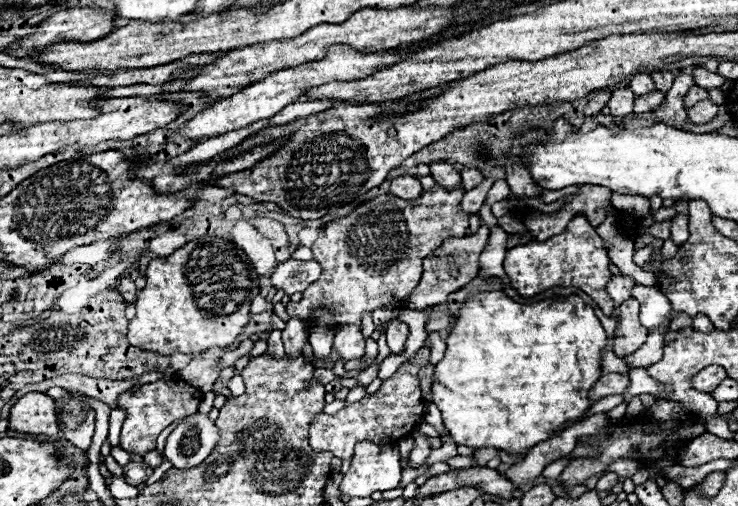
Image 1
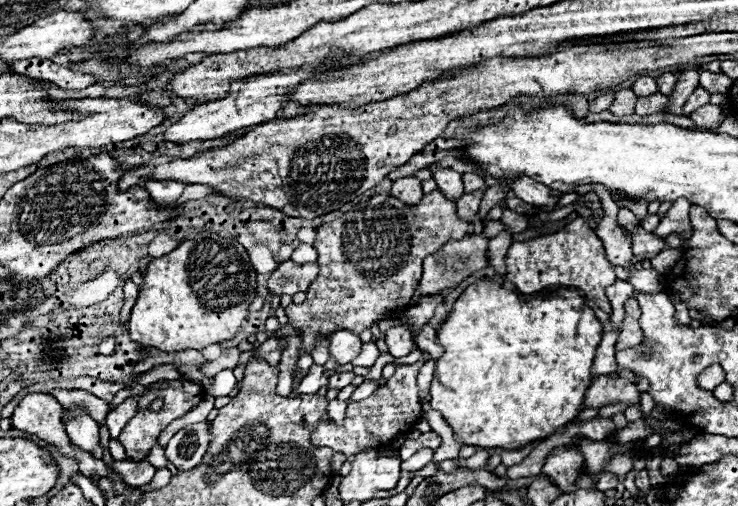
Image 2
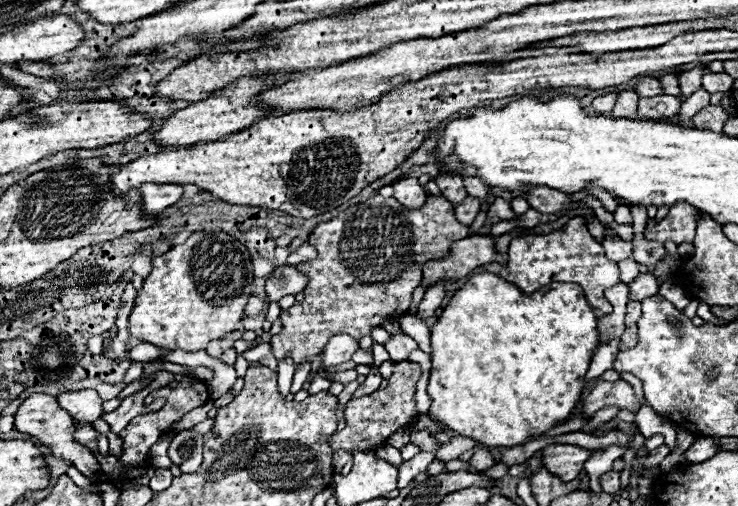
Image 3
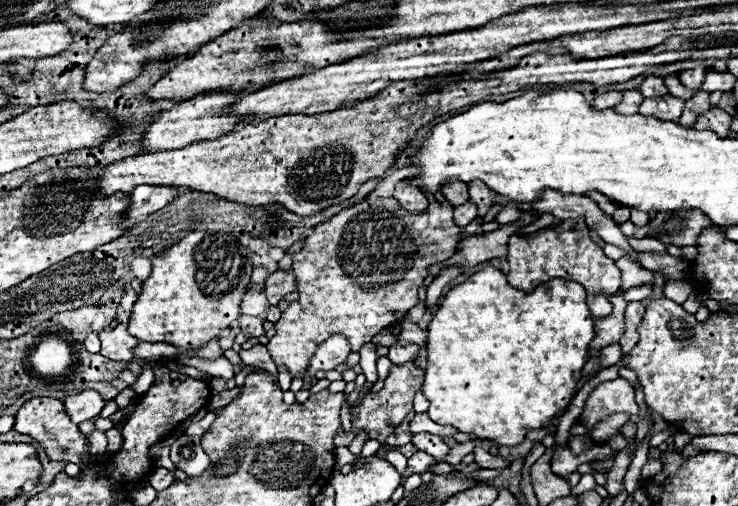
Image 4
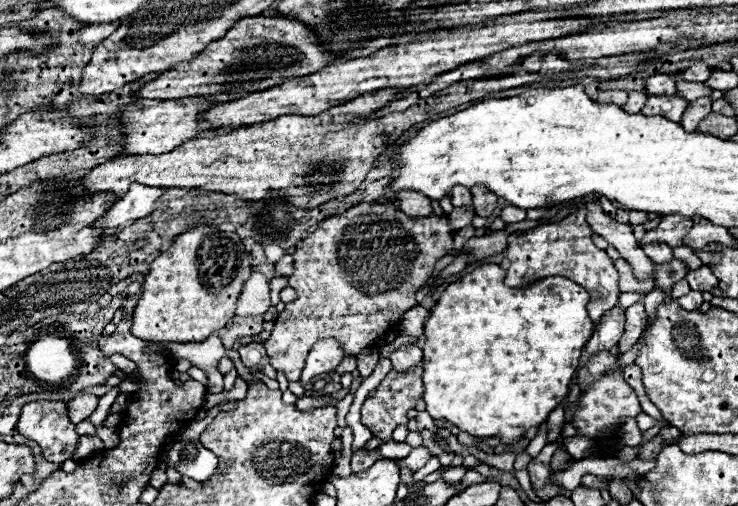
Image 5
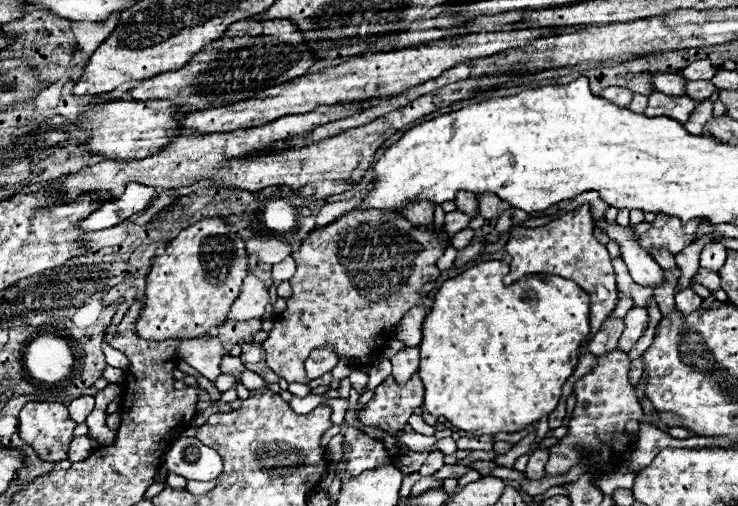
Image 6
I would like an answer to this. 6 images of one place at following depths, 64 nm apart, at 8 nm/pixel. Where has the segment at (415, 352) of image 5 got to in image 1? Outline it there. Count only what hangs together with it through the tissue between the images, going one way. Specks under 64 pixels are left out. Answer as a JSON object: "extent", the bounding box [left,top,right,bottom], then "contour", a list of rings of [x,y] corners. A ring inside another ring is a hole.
{"extent":[386,320,408,354],"contour":[[[390,320],[388,330],[386,330],[386,338],[388,338],[390,350],[394,354],[402,354],[406,338],[408,338],[408,326],[404,322],[400,322],[400,320]]]}

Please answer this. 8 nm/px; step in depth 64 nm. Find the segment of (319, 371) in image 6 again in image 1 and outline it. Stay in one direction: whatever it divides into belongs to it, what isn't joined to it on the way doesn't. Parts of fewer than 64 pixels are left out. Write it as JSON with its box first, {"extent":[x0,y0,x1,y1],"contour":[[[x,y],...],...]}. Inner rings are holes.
{"extent":[334,328,364,362],"contour":[[[338,328],[336,330],[336,336],[334,336],[334,348],[340,356],[342,362],[350,362],[350,360],[356,360],[364,354],[364,336],[360,332],[360,328]]]}

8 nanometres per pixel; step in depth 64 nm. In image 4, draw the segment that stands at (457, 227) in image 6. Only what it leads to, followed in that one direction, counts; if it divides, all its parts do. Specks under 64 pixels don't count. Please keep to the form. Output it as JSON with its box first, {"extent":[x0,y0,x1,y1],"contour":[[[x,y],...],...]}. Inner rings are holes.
{"extent":[454,204,478,228],"contour":[[[462,204],[462,206],[456,206],[454,208],[454,222],[456,222],[456,226],[460,226],[460,228],[464,228],[466,224],[470,224],[474,218],[476,218],[478,214],[476,214],[476,204]]]}

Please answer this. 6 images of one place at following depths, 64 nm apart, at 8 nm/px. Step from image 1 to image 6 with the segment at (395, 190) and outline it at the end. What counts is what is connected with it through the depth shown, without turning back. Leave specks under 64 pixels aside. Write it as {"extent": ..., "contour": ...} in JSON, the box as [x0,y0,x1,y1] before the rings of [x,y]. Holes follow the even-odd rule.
{"extent":[404,200,434,226],"contour":[[[424,200],[424,204],[412,204],[412,208],[404,212],[404,218],[414,226],[430,226],[434,218],[434,204],[428,204],[428,200]]]}

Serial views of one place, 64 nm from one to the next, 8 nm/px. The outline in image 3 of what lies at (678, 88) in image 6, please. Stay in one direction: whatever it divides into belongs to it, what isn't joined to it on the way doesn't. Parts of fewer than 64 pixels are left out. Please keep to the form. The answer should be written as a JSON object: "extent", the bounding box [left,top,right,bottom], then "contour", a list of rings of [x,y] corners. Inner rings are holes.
{"extent":[636,76,664,98],"contour":[[[644,76],[644,78],[640,80],[640,84],[636,86],[636,92],[638,92],[640,98],[650,98],[650,96],[660,96],[664,90],[662,90],[658,78]]]}

